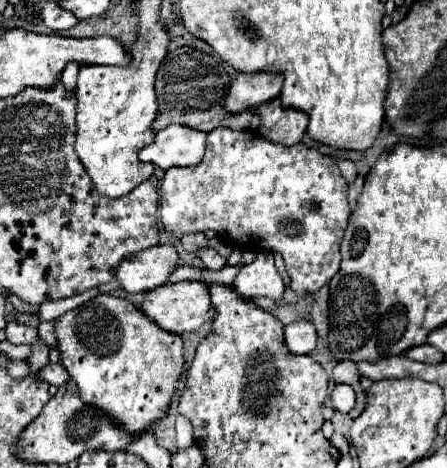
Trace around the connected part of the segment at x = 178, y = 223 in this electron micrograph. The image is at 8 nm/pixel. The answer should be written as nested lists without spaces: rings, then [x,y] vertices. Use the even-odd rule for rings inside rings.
[[[214,129],[208,133],[204,159],[194,167],[168,169],[160,185],[160,217],[164,231],[178,241],[186,233],[214,229],[226,241],[244,249],[278,251],[292,277],[290,289],[314,293],[324,287],[340,269],[340,243],[350,217],[348,185],[334,159],[298,143],[284,147],[264,141],[254,131]]]

